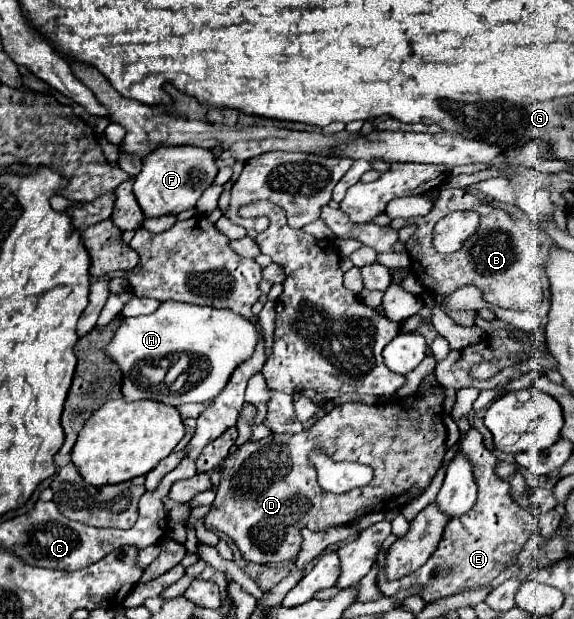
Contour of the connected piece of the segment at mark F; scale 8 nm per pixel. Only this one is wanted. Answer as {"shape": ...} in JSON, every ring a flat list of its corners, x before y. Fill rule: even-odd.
{"shape":[[159,147,159,151,153,151,143,159,143,169,135,177,133,191,145,217,179,215,181,211,195,207,203,191,213,183,217,171,215,151,201,147]]}

